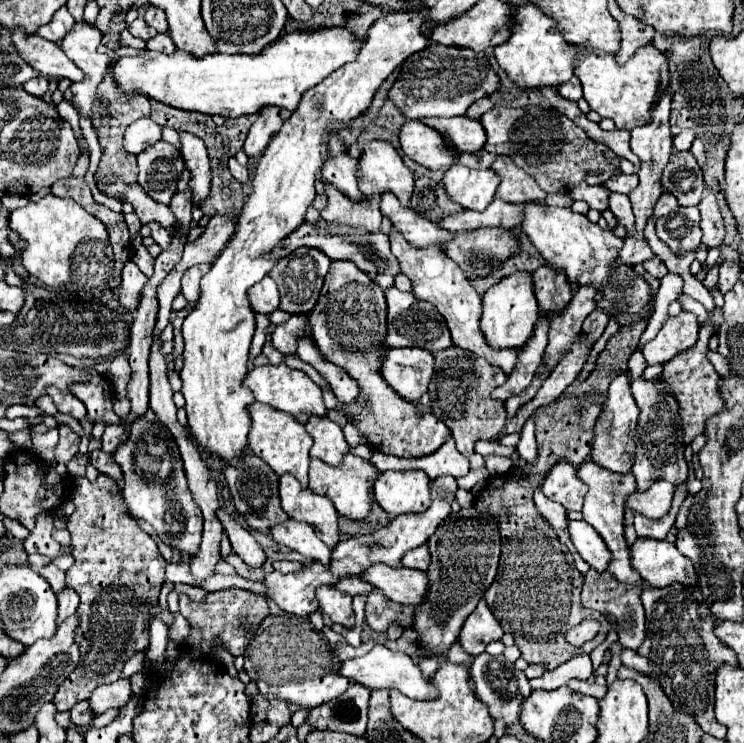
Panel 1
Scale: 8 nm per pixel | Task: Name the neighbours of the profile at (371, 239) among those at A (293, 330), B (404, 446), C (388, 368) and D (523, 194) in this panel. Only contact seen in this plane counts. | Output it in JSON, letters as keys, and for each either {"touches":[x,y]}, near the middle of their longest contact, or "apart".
{"A":"apart","B":{"touches":[355,265]},"C":"apart","D":"apart"}

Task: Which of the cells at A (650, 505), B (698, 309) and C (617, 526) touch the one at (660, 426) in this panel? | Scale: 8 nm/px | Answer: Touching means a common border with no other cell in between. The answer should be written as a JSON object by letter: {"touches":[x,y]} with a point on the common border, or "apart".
{"A":{"touches":[657,480]},"B":"apart","C":{"touches":[635,480]}}

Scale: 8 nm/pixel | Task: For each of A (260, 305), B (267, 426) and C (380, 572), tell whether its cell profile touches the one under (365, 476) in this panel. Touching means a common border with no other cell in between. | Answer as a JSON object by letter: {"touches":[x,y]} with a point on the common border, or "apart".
{"A":"apart","B":{"touches":[308,472]},"C":"apart"}

